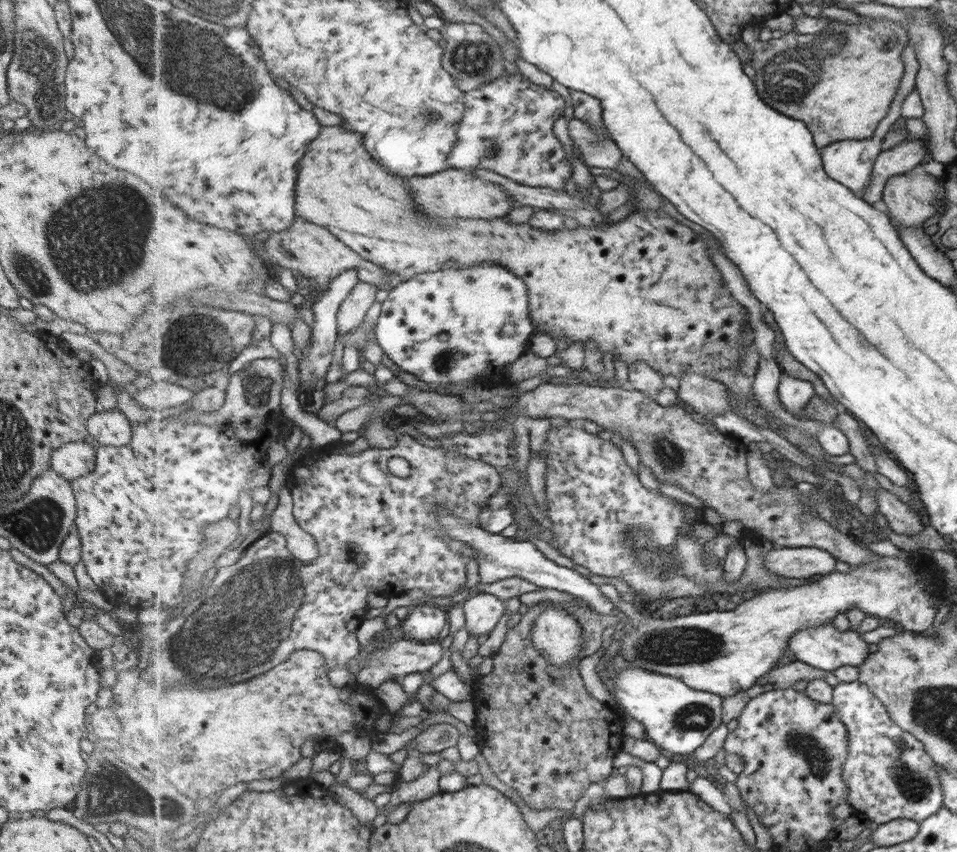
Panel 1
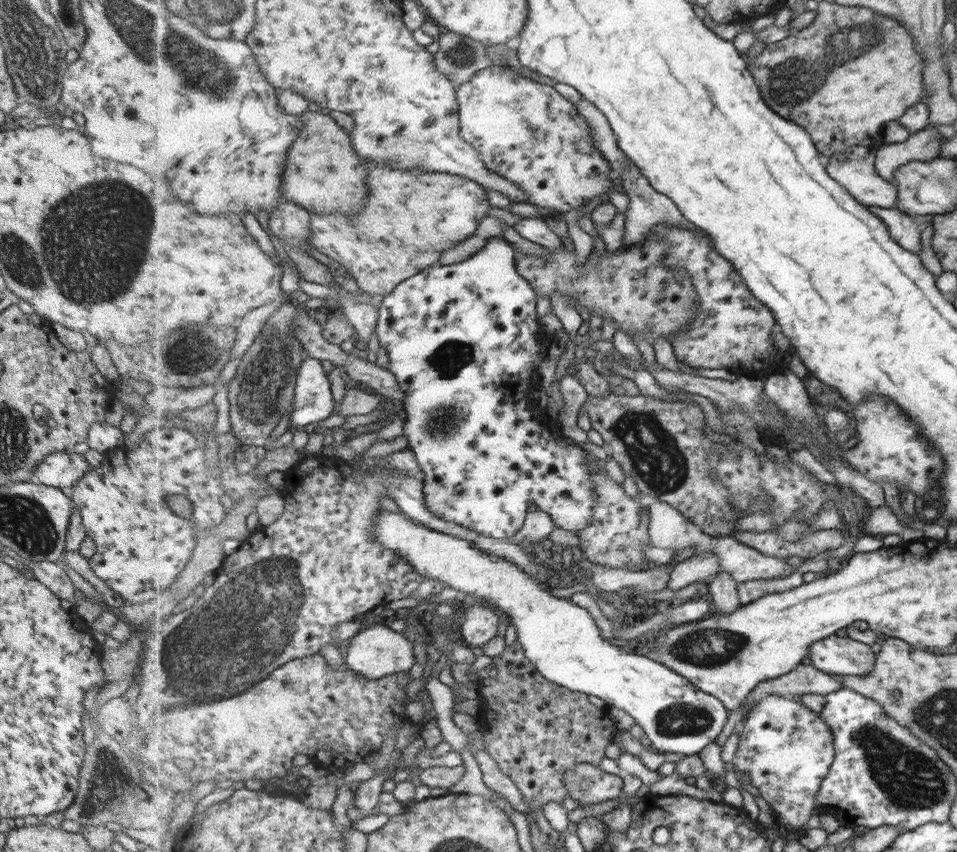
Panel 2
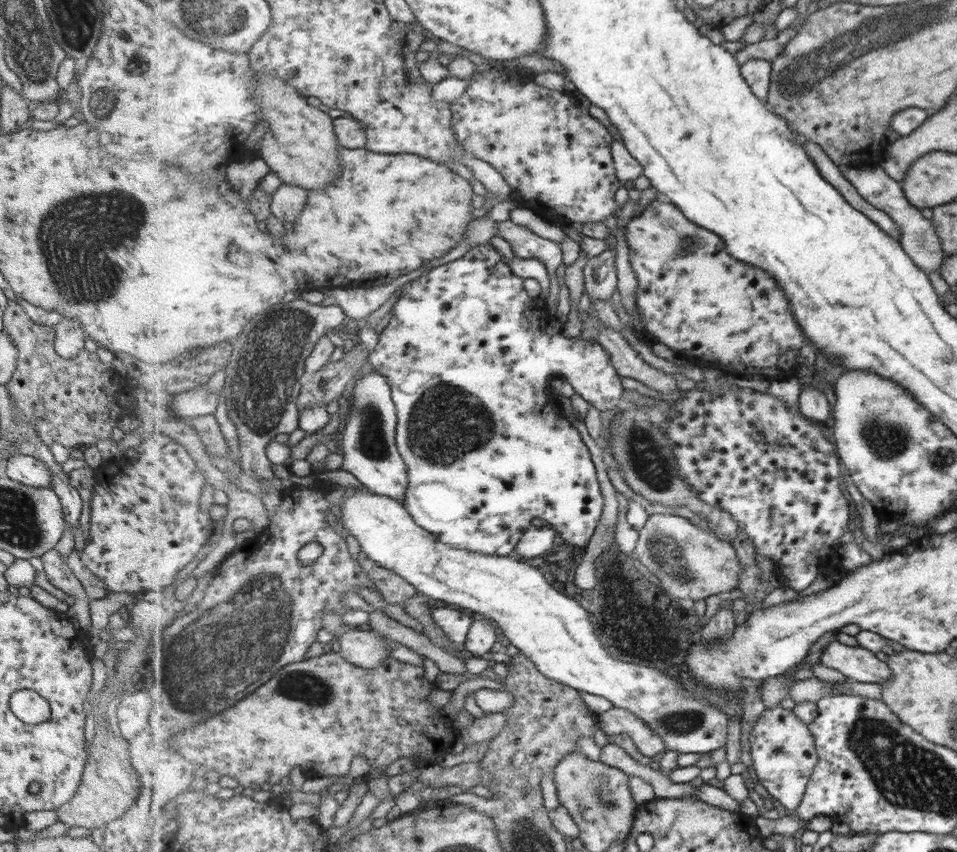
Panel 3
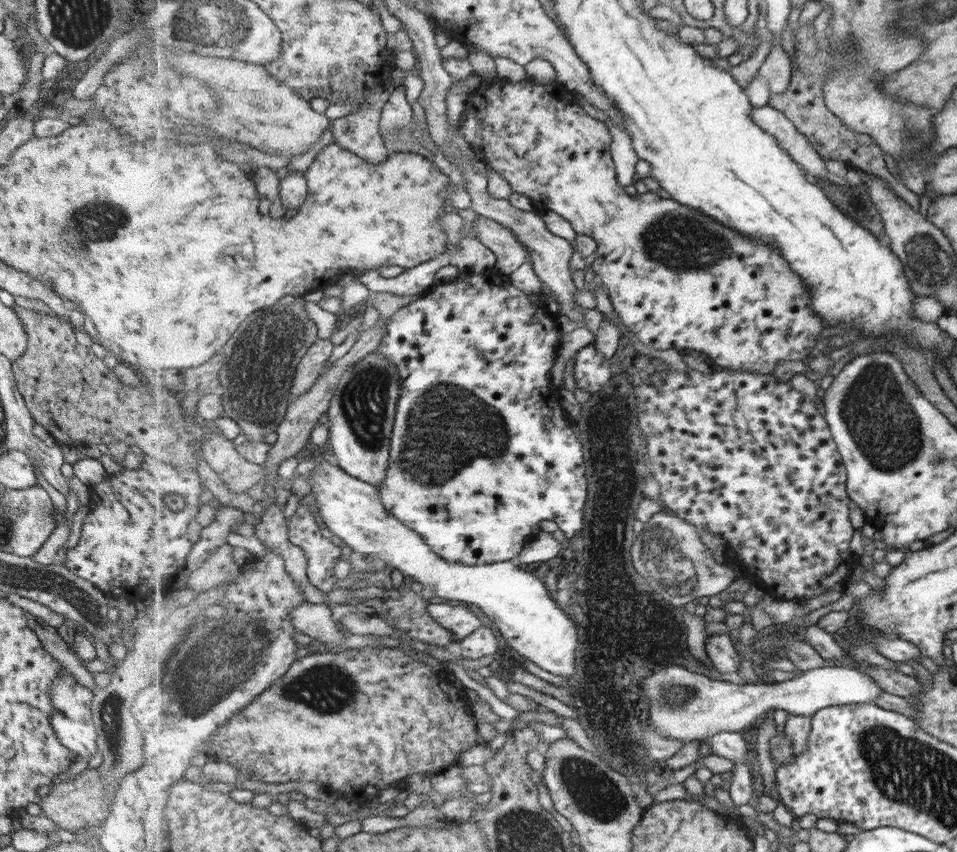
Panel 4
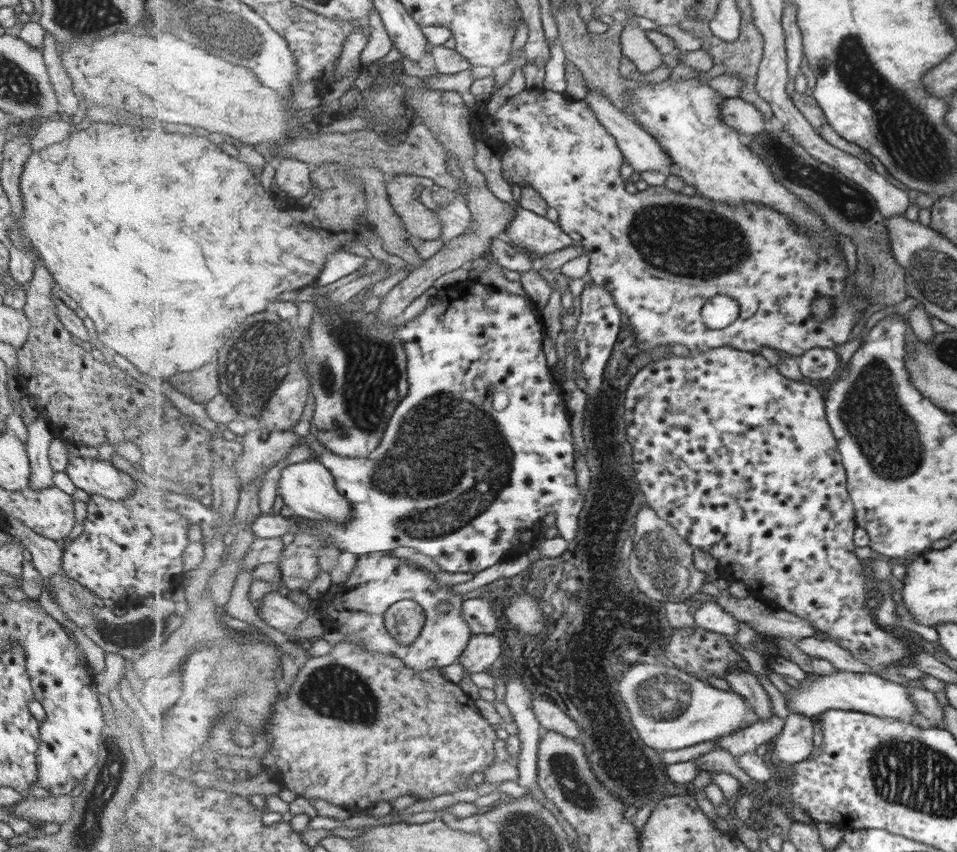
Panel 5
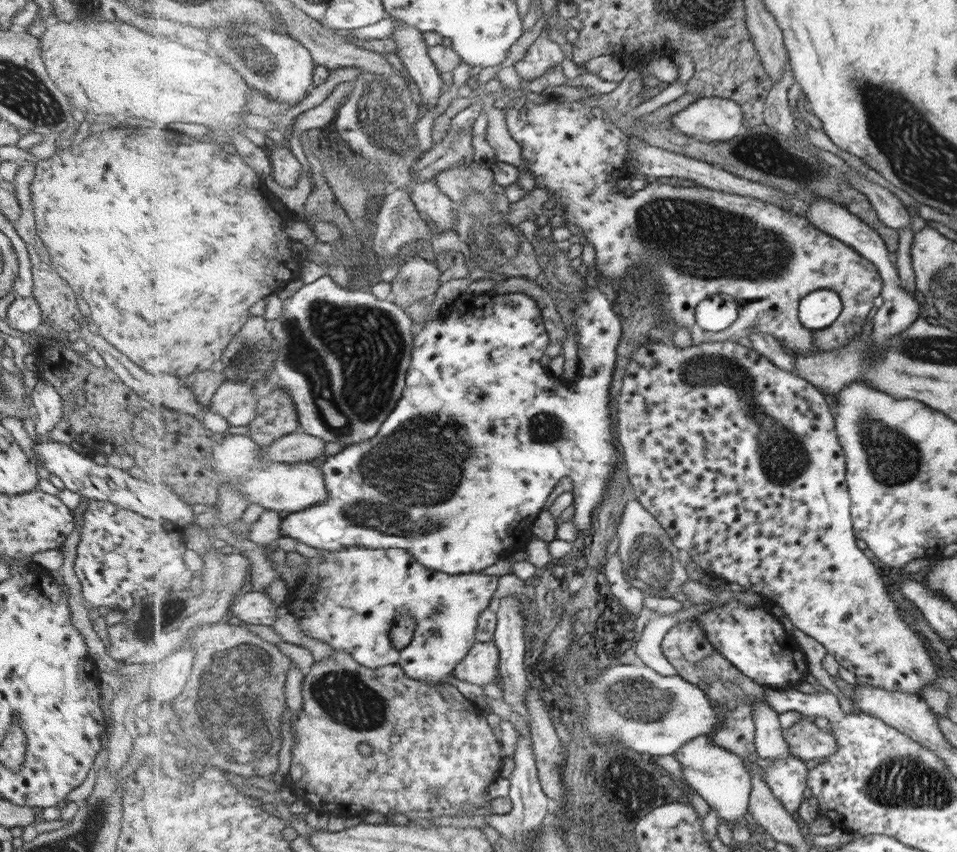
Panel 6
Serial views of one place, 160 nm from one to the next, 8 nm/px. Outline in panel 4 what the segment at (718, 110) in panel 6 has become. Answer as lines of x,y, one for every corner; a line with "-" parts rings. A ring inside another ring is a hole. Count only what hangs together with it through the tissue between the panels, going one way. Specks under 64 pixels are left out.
770,104
753,107
750,115
765,132
771,133
776,138
780,146
794,158
794,161
803,166
805,172
818,179
828,178
828,174
825,174
823,158
817,154
810,139
798,129
796,123
788,115
773,108

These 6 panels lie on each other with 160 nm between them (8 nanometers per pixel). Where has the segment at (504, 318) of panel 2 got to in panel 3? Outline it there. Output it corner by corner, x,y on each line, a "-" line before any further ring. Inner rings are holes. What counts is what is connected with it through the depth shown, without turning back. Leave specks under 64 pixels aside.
491,243
472,247
460,259
439,265
427,275
399,288
397,302
392,308
393,314
381,330
378,343
370,354
369,361
372,366
382,375
388,376
392,384
392,399
396,403
398,412
396,443
407,463
409,473
409,486
404,500
406,503
403,505
419,526
437,535
437,538
440,538
445,544
450,544
455,548
464,548
489,556
509,556
511,552
517,550
519,541
532,527
531,524
535,518
541,518
549,523
563,540
569,540
571,544
577,544
577,546
587,546
587,542
595,534
595,528
601,520
605,500
601,494
601,486
597,480
597,470
591,460
589,446
585,446
577,428
571,424
569,424
569,438
549,438
551,436
549,424
543,424
543,422
547,422
543,418
543,410
545,410
543,406
545,406
545,398
547,398
547,386
549,386
551,378
557,376
557,372
561,372
562,376
571,380
576,392
593,407
599,409
601,413
622,405
621,396
625,394
623,382
621,382
623,378
601,344
591,340
582,340
580,336
573,337
571,340
567,340
567,344
563,344
561,342
563,338
553,340
555,336
561,336
561,334
559,334
559,330
557,332
549,330
546,320
541,320
541,328
539,328
539,316
537,316
539,302
539,300
531,300
531,296
527,294
527,290
523,286
523,278
512,271
509,260
502,256
-
551,342
557,342
559,352
549,352
549,356
547,356
547,348
551,346

